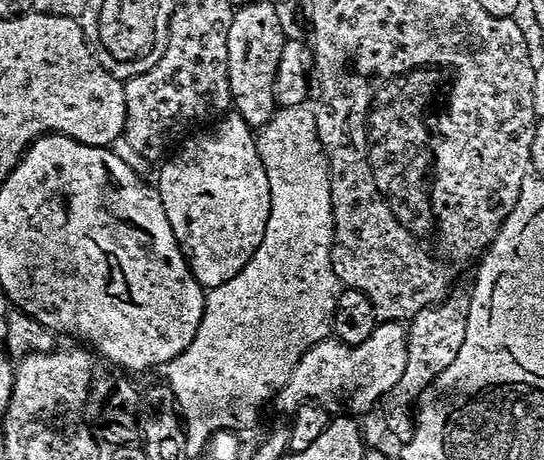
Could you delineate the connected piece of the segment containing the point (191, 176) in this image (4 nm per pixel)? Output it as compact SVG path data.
M234 112L222 115L207 129L182 139L178 149L162 163L164 166L159 170L159 182L157 181L159 199L165 208L165 216L169 216L169 228L173 228L173 236L181 248L191 275L204 288L225 284L225 280L233 280L233 276L237 276L237 272L245 268L253 252L257 252L261 236L265 236L265 224L269 224L271 211L269 176L265 176L265 168L261 164L255 143L256 131L247 125L242 116Z

